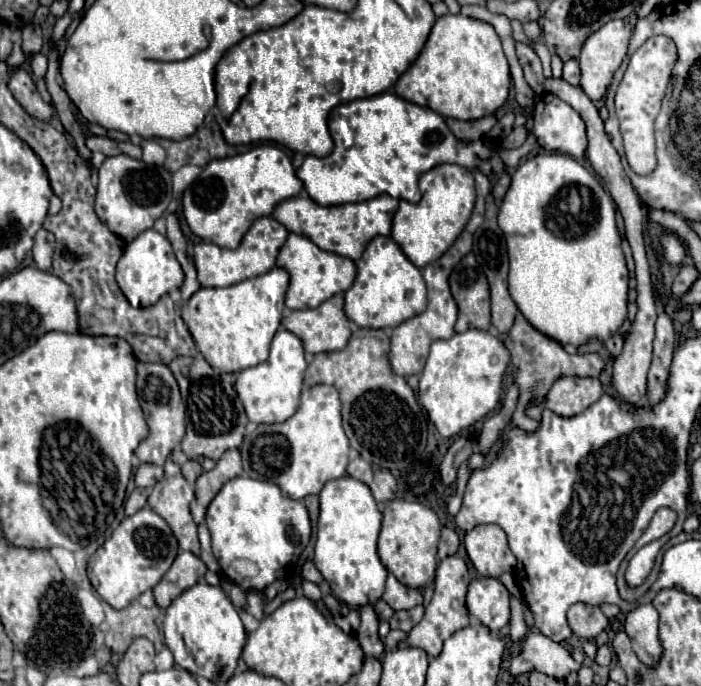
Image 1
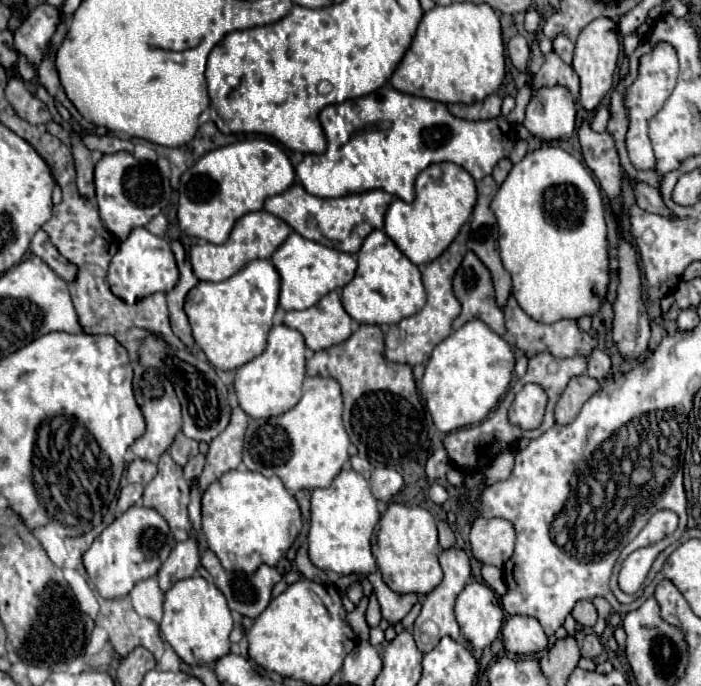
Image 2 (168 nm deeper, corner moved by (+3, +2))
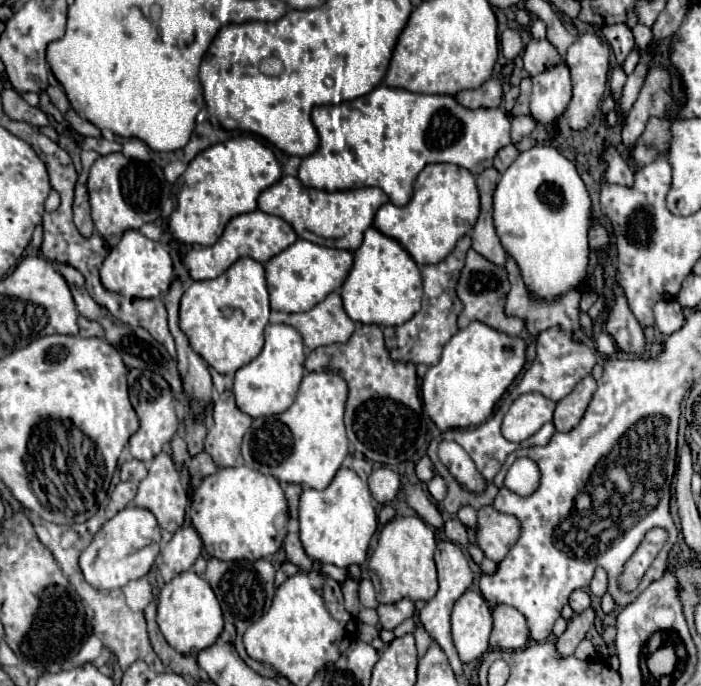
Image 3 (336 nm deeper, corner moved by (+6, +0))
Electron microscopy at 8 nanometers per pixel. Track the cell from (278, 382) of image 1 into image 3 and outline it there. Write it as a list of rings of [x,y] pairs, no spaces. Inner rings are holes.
[[[268,325],[264,331],[266,343],[262,353],[252,359],[248,365],[240,367],[234,375],[234,397],[236,405],[242,413],[250,417],[264,417],[264,415],[278,415],[286,411],[296,397],[304,375],[304,343],[298,331],[290,325]]]

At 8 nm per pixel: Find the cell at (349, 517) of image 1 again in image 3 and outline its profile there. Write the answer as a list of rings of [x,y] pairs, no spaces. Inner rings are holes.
[[[340,467],[324,491],[304,489],[300,495],[300,541],[306,555],[318,563],[332,563],[344,569],[350,565],[362,565],[376,527],[378,517],[368,483],[352,469]]]

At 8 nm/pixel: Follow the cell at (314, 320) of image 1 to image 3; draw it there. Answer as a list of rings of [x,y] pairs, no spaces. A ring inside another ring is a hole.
[[[330,293],[322,303],[318,303],[316,307],[312,307],[310,311],[304,313],[290,313],[286,319],[286,325],[294,327],[302,339],[304,345],[314,351],[320,345],[332,345],[332,343],[344,343],[350,339],[350,335],[354,333],[354,321],[346,315],[344,307],[342,307],[342,299],[338,293]]]

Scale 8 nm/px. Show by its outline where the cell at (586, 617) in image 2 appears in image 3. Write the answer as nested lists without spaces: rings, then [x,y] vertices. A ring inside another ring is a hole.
[[[574,591],[572,595],[570,595],[570,607],[574,609],[574,613],[578,615],[578,613],[584,613],[588,607],[590,607],[590,595],[586,593],[586,591]]]

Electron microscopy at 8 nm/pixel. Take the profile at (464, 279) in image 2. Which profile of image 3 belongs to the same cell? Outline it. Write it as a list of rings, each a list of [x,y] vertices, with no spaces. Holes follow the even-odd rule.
[[[470,249],[468,255],[466,255],[466,265],[464,265],[464,269],[460,273],[460,279],[458,279],[458,287],[456,287],[458,299],[464,305],[464,309],[458,317],[458,327],[464,329],[472,321],[482,321],[488,327],[492,327],[496,331],[502,331],[506,335],[512,335],[512,337],[520,335],[520,331],[524,329],[524,323],[520,319],[504,315],[504,301],[506,301],[508,289],[510,289],[510,283],[508,283],[506,269],[494,267],[494,263],[482,259],[482,255],[478,255],[474,249]]]

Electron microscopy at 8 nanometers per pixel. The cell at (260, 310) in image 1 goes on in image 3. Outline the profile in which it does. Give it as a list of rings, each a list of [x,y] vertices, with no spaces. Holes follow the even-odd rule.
[[[242,257],[218,279],[194,281],[180,301],[180,329],[188,335],[192,349],[218,373],[236,373],[264,347],[264,327],[270,317],[268,285],[264,265]]]

